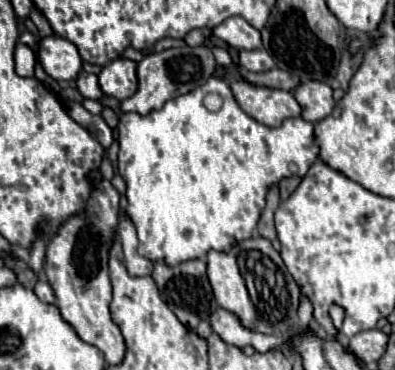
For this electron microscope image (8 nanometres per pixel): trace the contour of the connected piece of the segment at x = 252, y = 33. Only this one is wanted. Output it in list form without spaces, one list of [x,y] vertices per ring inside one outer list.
[[[240,16],[228,18],[220,26],[216,26],[214,36],[218,36],[220,40],[238,50],[256,50],[262,46],[260,32]]]

